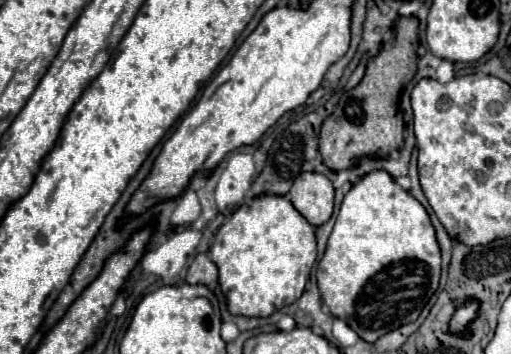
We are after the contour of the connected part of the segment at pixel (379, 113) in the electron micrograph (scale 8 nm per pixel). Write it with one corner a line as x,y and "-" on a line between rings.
401,17
394,26
395,39
383,44
378,56
368,62
362,82
354,90
342,94
336,110
324,120
320,154
330,170
346,170
354,158
388,154
404,142
404,120
398,116
399,101
404,84
408,84
417,71
418,28
419,21
415,17

